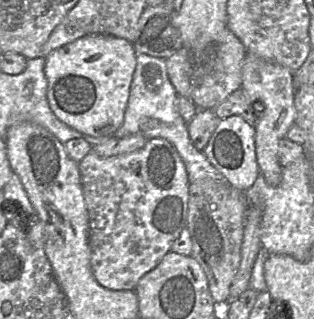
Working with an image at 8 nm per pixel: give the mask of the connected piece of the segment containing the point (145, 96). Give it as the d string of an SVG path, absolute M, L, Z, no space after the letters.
M137 54L136 69L130 86L127 108L122 126L114 134L121 138L132 134L140 134L147 140L163 138L169 141L182 158L189 182L214 180L229 183L229 181L208 161L203 151L197 150L188 134L187 122L177 109L178 93L168 76L166 59Z

